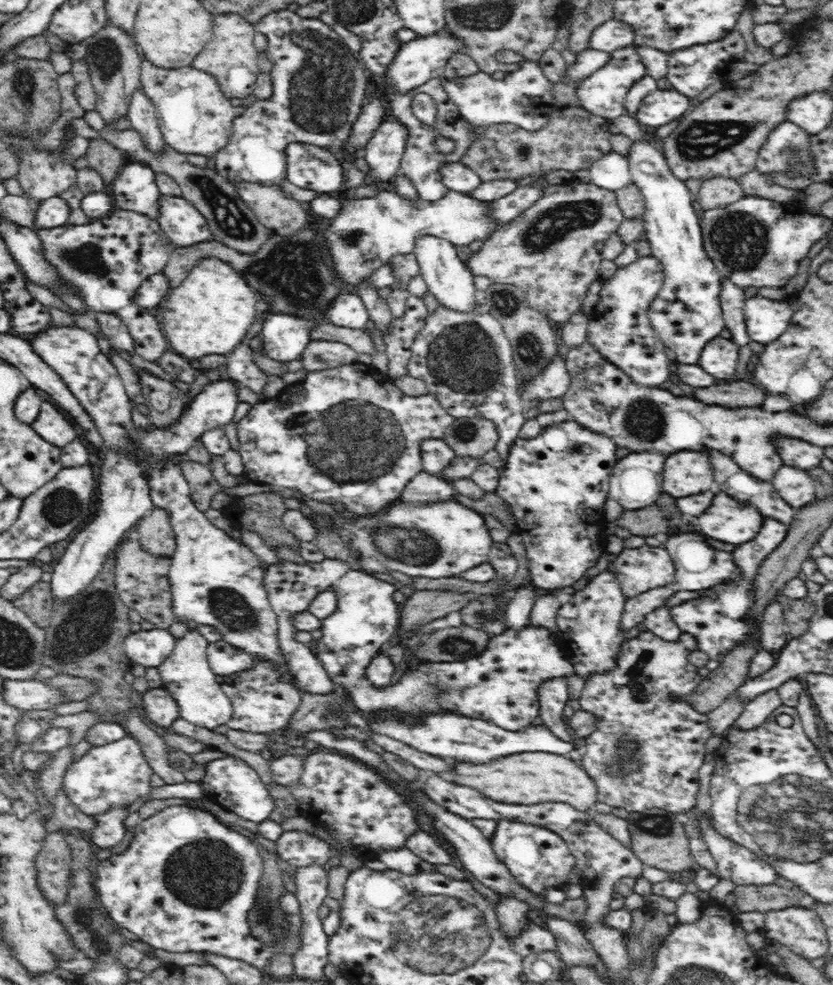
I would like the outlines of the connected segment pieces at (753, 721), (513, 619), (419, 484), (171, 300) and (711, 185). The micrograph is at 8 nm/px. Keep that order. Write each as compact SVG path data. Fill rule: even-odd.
M777 689L764 692L746 702L742 714L735 720L732 727L736 729L753 729L759 727L779 706L782 706L782 701Z
M522 586L516 593L510 594L508 604L504 608L502 621L510 629L520 629L527 626L530 611L537 598L538 588L533 586Z
M422 471L410 480L398 499L414 503L446 501L453 500L456 493L452 482L446 481L439 475Z
M208 257L196 264L190 275L173 288L160 304L161 329L171 349L186 358L206 355L228 355L244 340L248 328L256 318L258 296L240 280L240 274L228 263Z
M713 177L702 182L696 196L702 207L701 212L724 208L726 205L744 198L745 194L736 179L732 177Z

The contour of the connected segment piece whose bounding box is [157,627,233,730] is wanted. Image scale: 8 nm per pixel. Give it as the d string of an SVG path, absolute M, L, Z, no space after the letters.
M189 627L189 631L181 638L175 639L175 648L172 655L157 667L162 679L162 687L166 689L174 701L176 701L179 717L188 720L196 726L212 730L216 726L227 724L232 716L231 700L224 696L220 683L216 681L216 674L208 664L207 648L208 640Z

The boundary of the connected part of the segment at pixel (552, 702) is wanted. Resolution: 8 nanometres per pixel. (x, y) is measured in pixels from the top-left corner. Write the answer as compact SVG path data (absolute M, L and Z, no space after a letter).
M552 677L542 681L538 688L539 716L542 725L551 729L554 735L569 743L581 743L576 740L569 725L562 720L562 711L568 702L568 682L564 677Z

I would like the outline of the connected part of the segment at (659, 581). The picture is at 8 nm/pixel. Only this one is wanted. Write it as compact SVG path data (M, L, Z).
M640 546L640 548L625 548L617 555L615 563L612 565L616 569L615 576L620 582L620 587L627 599L635 598L651 589L669 586L675 582L676 566L672 561L671 554L662 546Z

